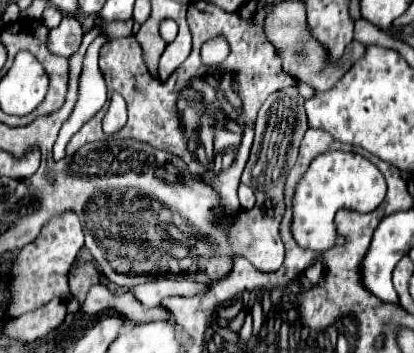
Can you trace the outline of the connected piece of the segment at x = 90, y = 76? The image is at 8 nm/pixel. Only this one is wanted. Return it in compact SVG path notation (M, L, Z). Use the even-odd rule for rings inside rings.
M101 29L99 35L95 37L95 41L89 45L87 49L87 55L85 55L85 63L83 63L83 73L81 73L81 83L79 83L79 101L75 105L75 111L71 113L71 117L67 119L67 123L61 127L61 133L55 141L55 151L53 151L53 157L55 161L57 159L63 159L65 157L65 151L59 147L65 147L71 139L71 135L75 131L79 131L79 127L93 115L97 113L105 99L107 99L107 87L105 87L105 81L103 81L103 75L99 71L99 65L97 65L97 57L99 57L99 47L103 47L105 43L109 41L109 35Z

